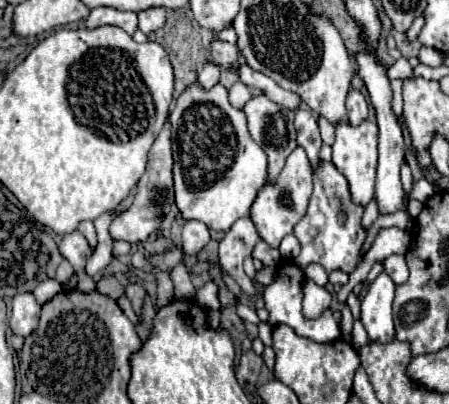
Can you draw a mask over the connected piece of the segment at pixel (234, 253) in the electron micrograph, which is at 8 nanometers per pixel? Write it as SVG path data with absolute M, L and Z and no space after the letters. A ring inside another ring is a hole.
M240 218L224 234L224 238L218 246L218 264L220 264L220 268L228 276L232 276L240 284L240 288L250 296L254 296L256 290L254 290L254 282L242 270L242 260L252 254L252 248L258 240L260 240L260 236L256 236L256 228L254 228L252 220L250 218Z

